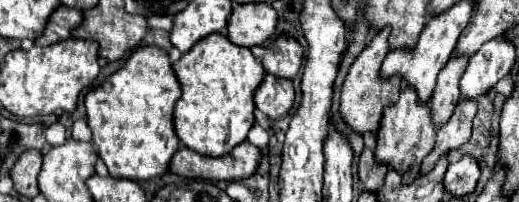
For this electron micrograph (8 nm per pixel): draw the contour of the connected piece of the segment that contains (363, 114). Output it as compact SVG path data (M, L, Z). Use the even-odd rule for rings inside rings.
M390 28L378 32L374 36L374 40L370 42L370 48L364 48L360 52L360 56L354 60L354 64L350 66L350 72L342 84L342 94L340 94L340 116L342 120L356 132L356 134L368 134L368 132L376 132L380 118L382 118L382 110L386 106L394 106L394 102L398 102L398 94L400 94L400 78L390 78L390 80L382 80L378 76L380 64L388 54L388 34Z

